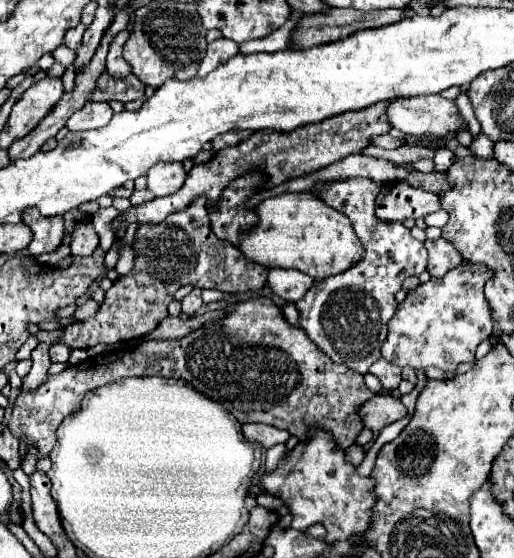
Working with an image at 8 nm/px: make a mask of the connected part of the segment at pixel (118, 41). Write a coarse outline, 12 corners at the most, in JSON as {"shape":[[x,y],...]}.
{"shape":[[132,22],[116,34],[106,58],[110,76],[132,74],[122,58],[122,46],[128,40]]}

